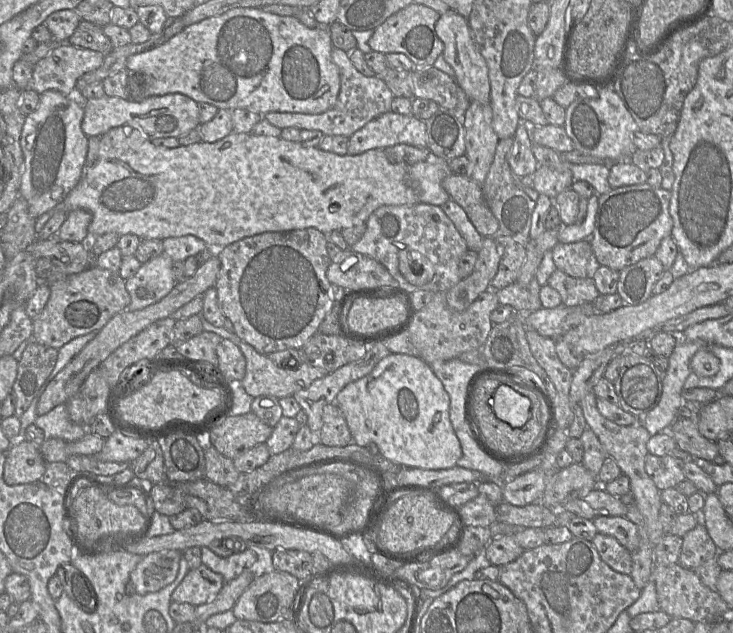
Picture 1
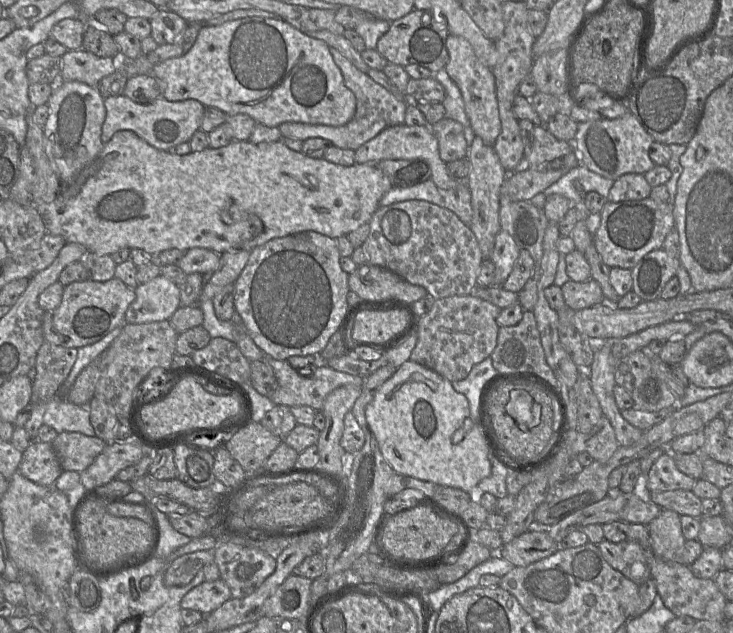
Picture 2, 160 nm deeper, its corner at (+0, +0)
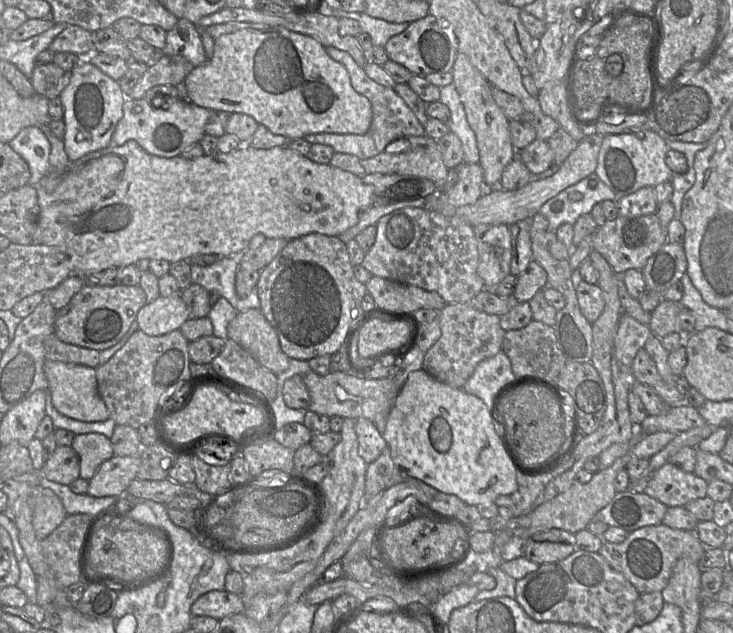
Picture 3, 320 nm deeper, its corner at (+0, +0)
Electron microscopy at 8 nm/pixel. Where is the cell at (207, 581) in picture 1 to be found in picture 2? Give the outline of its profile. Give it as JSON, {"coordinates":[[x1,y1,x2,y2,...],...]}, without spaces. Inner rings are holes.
{"coordinates":[[218,579,213,582,204,581,191,589,181,599,183,609,191,609,208,615,231,599,230,589,227,584]]}

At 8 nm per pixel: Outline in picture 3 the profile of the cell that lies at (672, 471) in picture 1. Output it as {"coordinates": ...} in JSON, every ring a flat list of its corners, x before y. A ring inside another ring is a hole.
{"coordinates":[[667,462,656,472,645,493,667,507,685,506,707,496,708,483,694,472,685,472]]}

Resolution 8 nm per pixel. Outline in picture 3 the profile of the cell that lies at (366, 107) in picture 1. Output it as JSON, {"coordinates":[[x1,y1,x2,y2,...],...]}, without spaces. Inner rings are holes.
{"coordinates":[[332,46,325,47,325,50,332,59,346,67,353,89,371,102,372,122,365,134,317,133,306,135,304,137,306,141,311,144,328,145,333,148,334,152,354,155,360,160,364,160,380,154,394,140,407,136,426,135,424,126,392,88,380,85,368,77,363,67,359,66,349,53]]}

